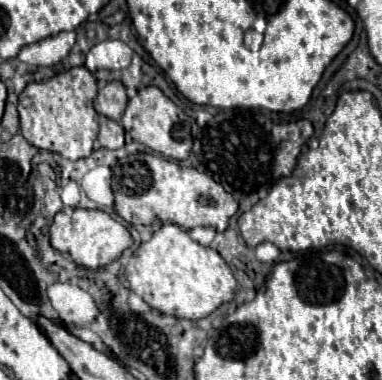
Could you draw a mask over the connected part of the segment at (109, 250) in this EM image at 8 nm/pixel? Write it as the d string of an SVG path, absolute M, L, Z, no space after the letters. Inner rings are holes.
M65 207L63 211L55 215L51 223L51 245L63 253L69 253L77 265L99 269L119 259L121 253L133 245L133 237L127 227L123 227L119 221L115 221L105 211Z

